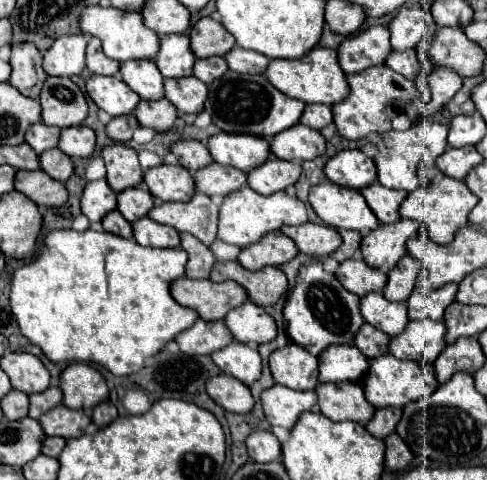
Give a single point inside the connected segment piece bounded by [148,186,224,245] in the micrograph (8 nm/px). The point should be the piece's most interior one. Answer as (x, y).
(199, 217)

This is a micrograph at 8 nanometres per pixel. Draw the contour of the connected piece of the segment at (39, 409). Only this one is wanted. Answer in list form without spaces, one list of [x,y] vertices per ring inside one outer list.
[[[50,385],[46,391],[42,393],[32,393],[30,395],[30,409],[28,409],[28,417],[38,419],[40,415],[44,415],[46,411],[50,411],[52,407],[62,403],[62,393],[58,385]]]

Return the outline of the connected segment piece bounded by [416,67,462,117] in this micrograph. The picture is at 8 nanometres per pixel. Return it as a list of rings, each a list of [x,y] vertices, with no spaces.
[[[434,67],[430,73],[420,73],[416,83],[424,83],[424,79],[430,85],[432,99],[422,105],[420,109],[422,117],[430,117],[438,113],[442,105],[448,103],[456,95],[456,91],[462,87],[462,77],[454,69],[448,69],[448,67]]]

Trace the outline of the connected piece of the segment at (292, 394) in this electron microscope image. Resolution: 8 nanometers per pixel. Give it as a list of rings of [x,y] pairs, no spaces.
[[[272,385],[270,389],[264,389],[260,399],[266,421],[284,429],[290,429],[292,423],[296,423],[296,417],[300,417],[300,413],[316,409],[314,391],[294,391],[282,385]]]

